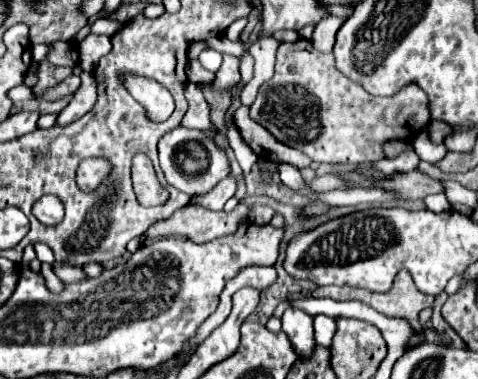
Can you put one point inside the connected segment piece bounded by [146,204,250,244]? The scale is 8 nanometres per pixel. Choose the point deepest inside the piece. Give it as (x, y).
(200, 225)

